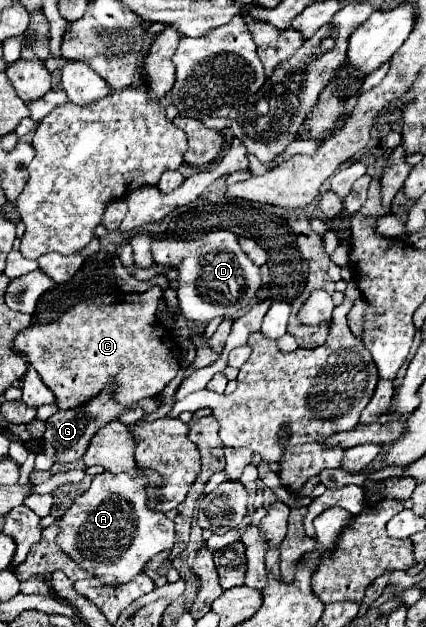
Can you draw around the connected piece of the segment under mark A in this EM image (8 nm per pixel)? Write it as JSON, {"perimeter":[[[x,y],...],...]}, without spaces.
{"perimeter":[[[138,469],[136,475],[114,475],[104,471],[96,475],[90,489],[78,495],[70,509],[58,519],[58,547],[66,551],[78,567],[90,571],[96,579],[110,587],[130,581],[142,571],[142,565],[150,557],[164,549],[172,549],[174,545],[174,521],[162,511],[148,507],[148,487],[160,491],[162,477],[156,475],[156,471],[144,473]]]}

